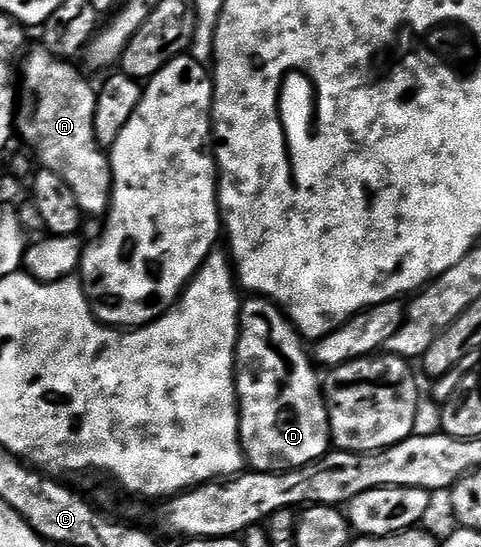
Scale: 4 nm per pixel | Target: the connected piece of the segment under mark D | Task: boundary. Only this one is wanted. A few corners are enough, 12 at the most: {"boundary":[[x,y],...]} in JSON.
{"boundary":[[275,302],[240,306],[244,459],[289,472],[330,451],[322,380]]}

